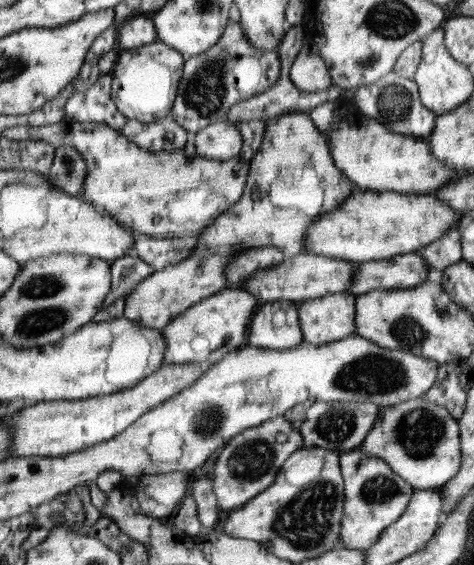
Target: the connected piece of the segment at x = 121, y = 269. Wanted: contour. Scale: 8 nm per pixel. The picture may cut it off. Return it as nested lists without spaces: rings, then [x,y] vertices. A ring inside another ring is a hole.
[[[128,255],[113,261],[113,283],[110,295],[105,299],[102,309],[114,303],[119,297],[125,297],[153,272],[153,267],[138,256]]]

